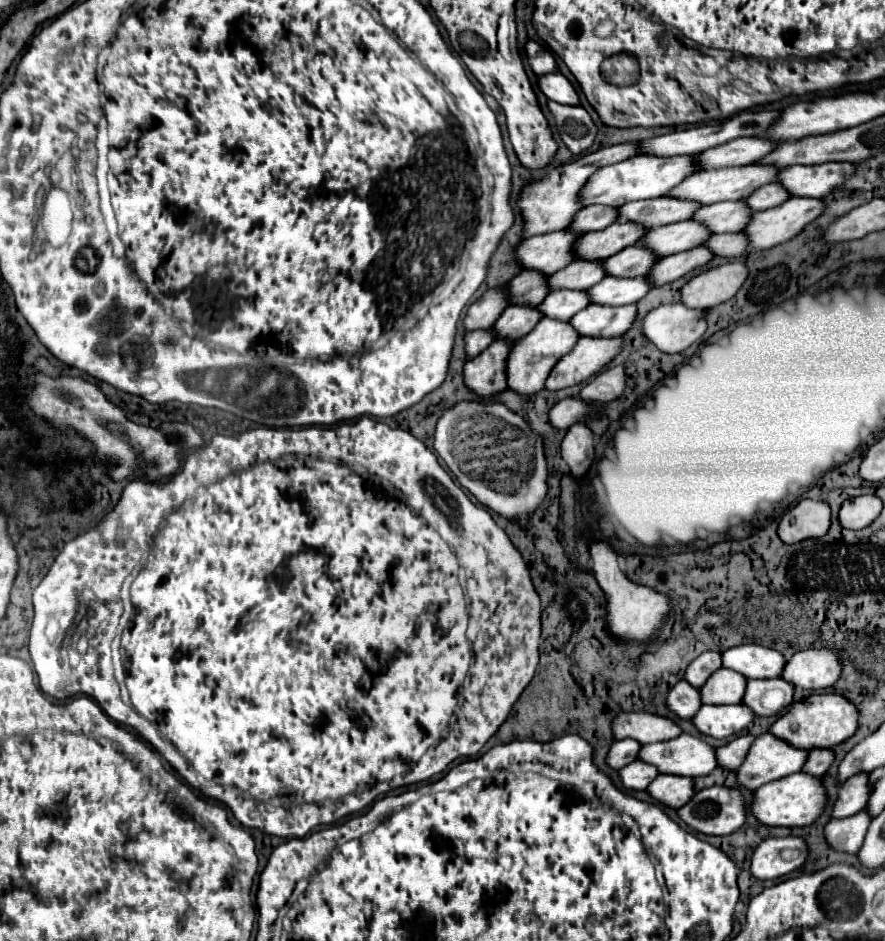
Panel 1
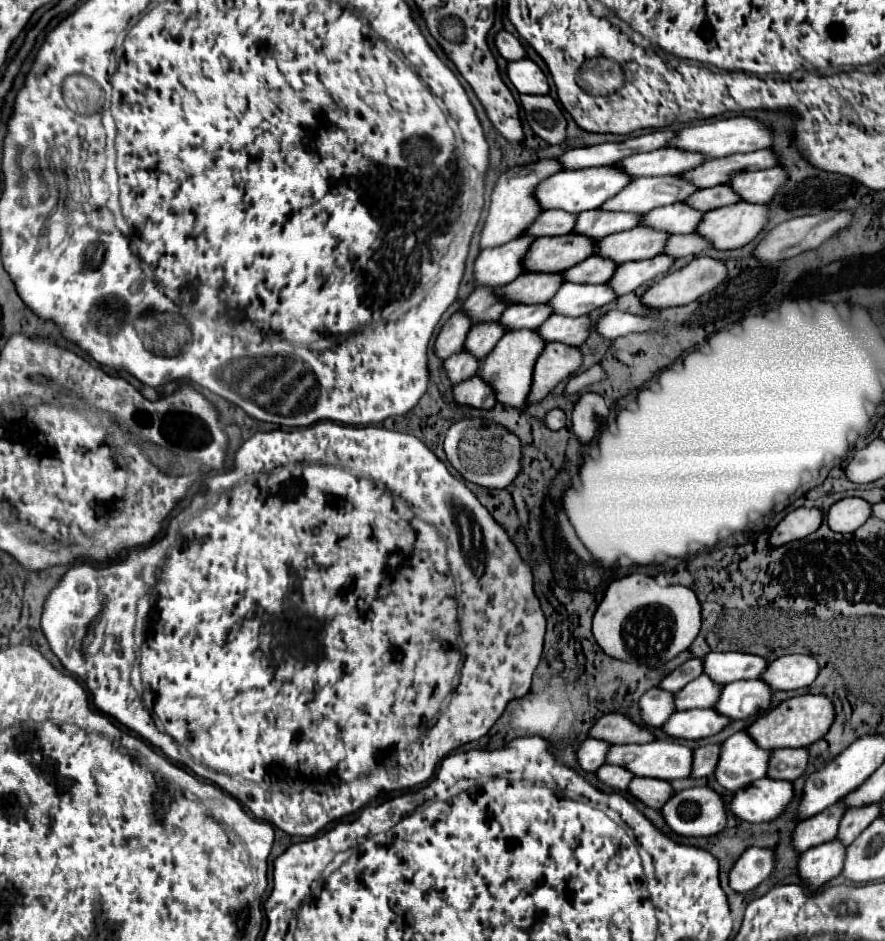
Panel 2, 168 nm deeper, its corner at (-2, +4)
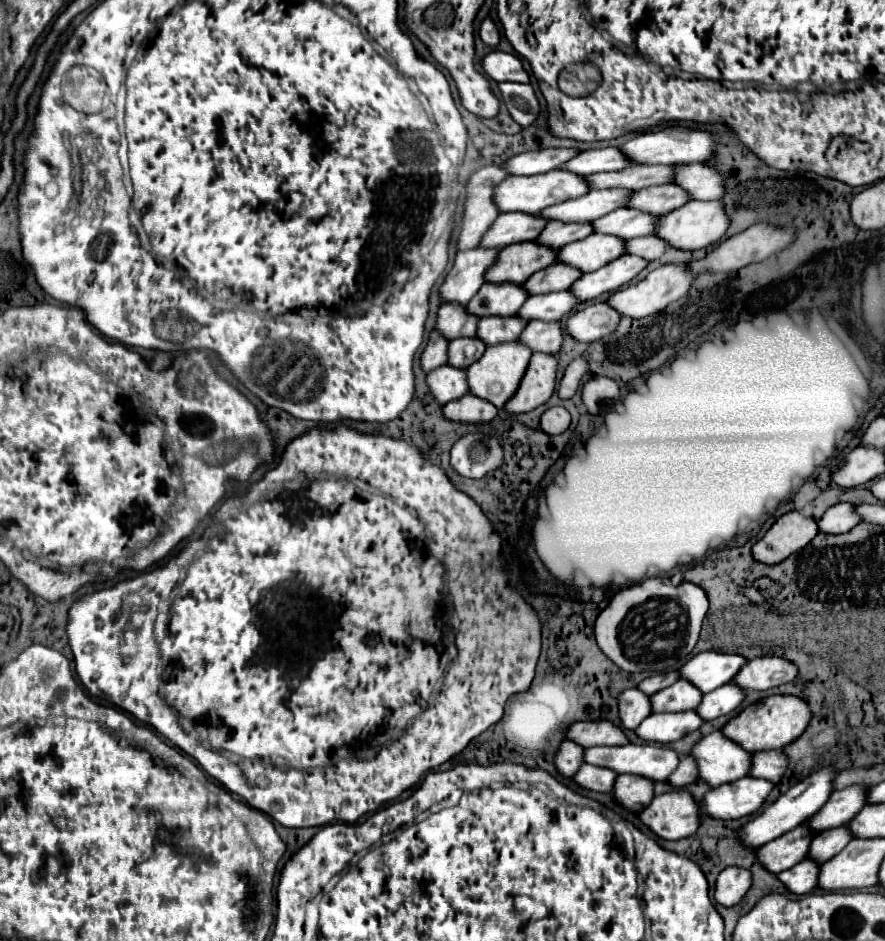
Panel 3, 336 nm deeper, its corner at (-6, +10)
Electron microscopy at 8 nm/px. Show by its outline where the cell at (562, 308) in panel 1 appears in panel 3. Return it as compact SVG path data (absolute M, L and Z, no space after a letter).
M486 316L478 324L478 338L486 342L486 346L500 344L502 340L516 340L526 328L526 320L512 316Z

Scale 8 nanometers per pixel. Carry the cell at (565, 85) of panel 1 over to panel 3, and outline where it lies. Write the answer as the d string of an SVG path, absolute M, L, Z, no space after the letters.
M494 50L484 58L484 74L496 82L530 84L530 74L522 68L522 60L516 54L500 50Z

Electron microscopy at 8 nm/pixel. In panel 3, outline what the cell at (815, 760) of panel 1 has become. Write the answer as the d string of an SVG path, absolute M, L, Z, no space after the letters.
M768 750L768 752L754 752L752 756L752 772L750 776L766 778L778 784L788 770L790 758L780 750Z

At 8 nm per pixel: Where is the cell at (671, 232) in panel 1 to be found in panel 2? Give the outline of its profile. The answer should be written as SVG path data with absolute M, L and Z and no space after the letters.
M636 226L626 232L604 236L602 240L596 242L594 254L600 258L608 258L616 264L644 260L644 258L654 258L662 254L666 240L668 240L666 232Z

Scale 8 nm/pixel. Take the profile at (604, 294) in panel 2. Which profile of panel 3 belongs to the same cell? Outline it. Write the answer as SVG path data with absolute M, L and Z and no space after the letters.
M570 290L548 292L548 294L534 294L524 302L520 308L520 316L526 320L560 320L562 316L570 314L580 304L580 298L574 296Z

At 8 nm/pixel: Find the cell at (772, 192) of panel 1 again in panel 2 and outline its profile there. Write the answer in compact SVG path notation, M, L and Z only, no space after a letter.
M712 186L712 188L700 188L696 190L696 194L688 196L688 200L684 200L684 204L696 208L696 210L714 210L720 206L728 206L740 202L740 198L728 188L728 186Z

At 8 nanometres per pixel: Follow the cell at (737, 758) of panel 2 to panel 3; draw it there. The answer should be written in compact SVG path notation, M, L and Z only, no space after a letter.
M720 730L704 736L690 754L698 762L700 778L712 788L740 780L752 768L752 752L726 738Z

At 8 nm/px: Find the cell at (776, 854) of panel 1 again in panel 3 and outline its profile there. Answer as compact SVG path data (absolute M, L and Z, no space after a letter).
M730 866L720 872L716 880L716 900L722 906L734 906L742 900L742 896L752 886L752 872L740 866Z

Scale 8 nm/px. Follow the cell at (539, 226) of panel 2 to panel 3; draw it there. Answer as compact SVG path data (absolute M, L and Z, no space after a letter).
M504 212L496 218L492 228L486 232L482 246L488 248L504 248L516 242L524 240L536 240L540 232L546 228L550 220L536 216L536 214L526 214L526 212Z

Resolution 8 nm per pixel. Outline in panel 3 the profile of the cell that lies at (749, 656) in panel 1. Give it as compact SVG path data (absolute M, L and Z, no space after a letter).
M700 652L694 658L690 658L682 668L686 680L692 680L692 684L698 684L702 692L712 692L722 684L728 684L748 662L748 658L738 654L724 654L724 652Z

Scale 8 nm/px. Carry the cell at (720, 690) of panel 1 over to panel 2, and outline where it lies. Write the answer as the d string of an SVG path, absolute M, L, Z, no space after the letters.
M706 674L692 680L684 690L674 694L676 710L692 710L692 708L712 708L722 692L722 686L716 686Z

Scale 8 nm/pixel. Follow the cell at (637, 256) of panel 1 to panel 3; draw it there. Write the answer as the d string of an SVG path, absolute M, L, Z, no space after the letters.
M552 264L536 274L532 274L524 286L530 288L530 294L546 294L546 292L558 292L558 290L568 290L582 272L570 264Z

